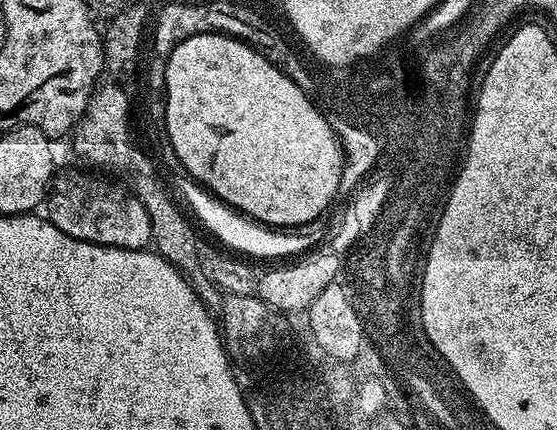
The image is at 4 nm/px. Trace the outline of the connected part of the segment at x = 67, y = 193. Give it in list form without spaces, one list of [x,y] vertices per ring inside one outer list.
[[[67,170],[64,174],[62,171],[52,181],[45,199],[45,214],[58,230],[82,242],[122,250],[145,250],[152,245],[149,212],[145,212],[139,195],[128,187],[127,190],[79,170]]]

